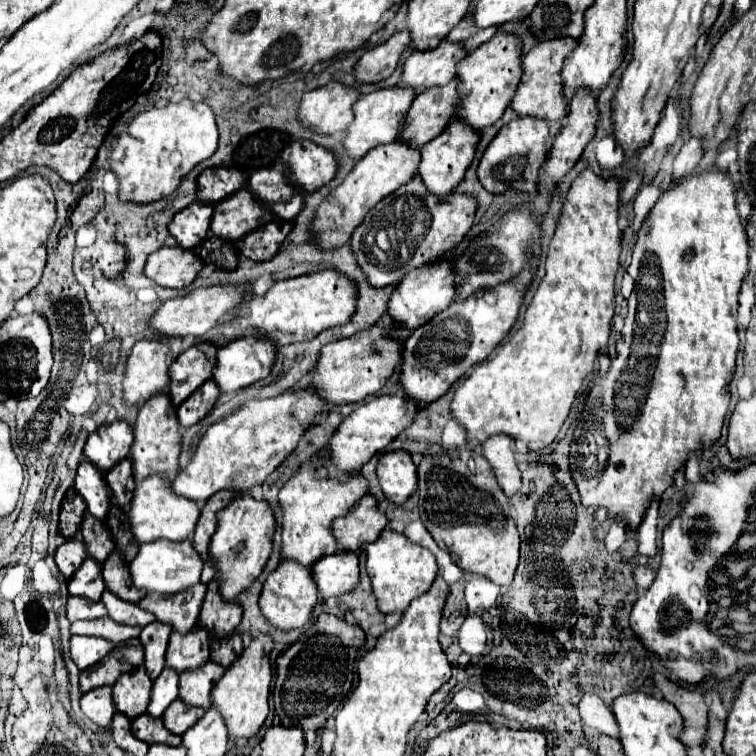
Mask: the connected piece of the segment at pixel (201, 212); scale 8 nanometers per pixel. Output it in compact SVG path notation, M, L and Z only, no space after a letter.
M194 201L190 207L182 209L170 223L170 235L176 237L178 245L184 249L194 249L198 243L204 241L210 221L212 221L214 207L210 203Z

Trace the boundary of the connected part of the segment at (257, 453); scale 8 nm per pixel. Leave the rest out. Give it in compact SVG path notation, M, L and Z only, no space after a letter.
M306 389L242 403L238 411L208 427L192 461L176 475L174 491L204 505L216 491L248 491L250 487L260 485L294 451L306 429L316 423L316 415L322 415L324 411L326 401Z

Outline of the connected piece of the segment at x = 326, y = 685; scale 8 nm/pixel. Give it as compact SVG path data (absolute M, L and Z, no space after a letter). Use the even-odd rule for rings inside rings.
M320 613L316 623L310 625L296 643L292 643L288 649L284 649L276 659L276 685L274 685L274 709L280 717L282 725L296 725L302 727L302 731L318 729L330 715L338 711L338 707L344 703L352 689L354 681L354 663L358 649L364 643L364 631L358 625L348 625L344 619L328 613Z

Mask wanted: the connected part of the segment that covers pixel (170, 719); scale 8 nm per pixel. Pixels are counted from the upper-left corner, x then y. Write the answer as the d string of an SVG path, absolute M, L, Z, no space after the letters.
M176 699L162 715L164 725L176 733L176 735L184 735L200 717L204 715L204 709L200 707L188 707L182 699Z

